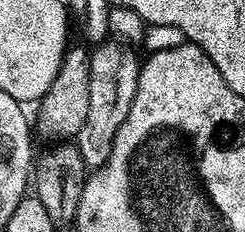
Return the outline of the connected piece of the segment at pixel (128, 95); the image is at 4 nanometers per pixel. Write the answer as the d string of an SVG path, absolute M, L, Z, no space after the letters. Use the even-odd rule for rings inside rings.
M105 42L95 45L91 49L90 62L90 108L86 110L86 122L82 126L80 135L75 137L74 143L80 149L80 156L89 169L95 170L107 158L114 134L118 134L118 126L126 118L136 93L136 79L140 76L141 63L131 47L123 43Z

